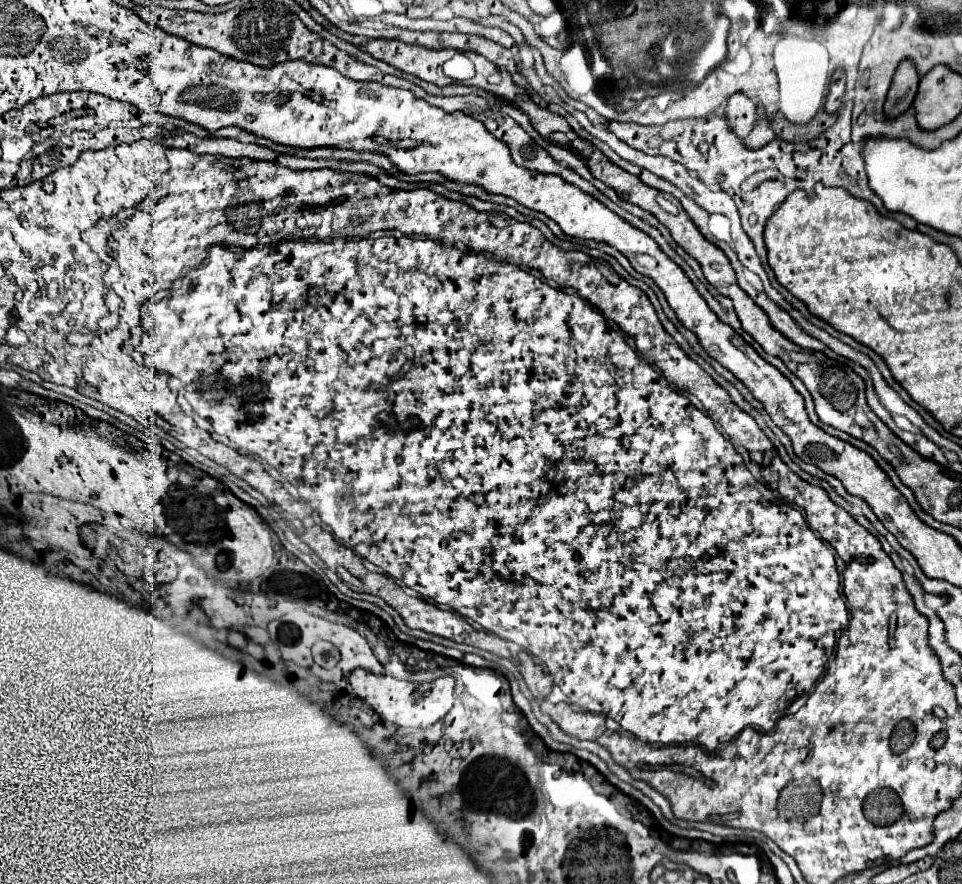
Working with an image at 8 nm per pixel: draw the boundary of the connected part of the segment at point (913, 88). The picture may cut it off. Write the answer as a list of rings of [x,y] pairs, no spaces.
[[[902,61],[900,67],[896,69],[892,87],[890,87],[886,103],[884,103],[884,115],[888,119],[894,119],[910,109],[914,95],[918,91],[918,81],[920,81],[920,77],[916,73],[916,67],[912,67],[910,61]]]

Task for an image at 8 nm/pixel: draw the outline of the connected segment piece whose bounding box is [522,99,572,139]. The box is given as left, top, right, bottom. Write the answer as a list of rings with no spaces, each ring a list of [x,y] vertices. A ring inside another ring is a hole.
[[[528,99],[528,103],[524,101],[522,105],[524,105],[524,107],[522,107],[524,113],[530,117],[532,127],[534,127],[544,139],[550,139],[552,133],[556,133],[556,131],[572,131],[570,125],[566,123],[566,119],[562,119],[560,115],[556,115],[556,113],[552,113],[552,111],[548,111],[548,109],[538,107],[538,105],[532,103],[530,99]]]

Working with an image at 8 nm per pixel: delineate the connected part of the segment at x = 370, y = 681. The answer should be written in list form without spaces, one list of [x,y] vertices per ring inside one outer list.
[[[356,669],[348,677],[354,693],[366,701],[384,721],[390,721],[398,727],[430,727],[436,721],[440,721],[450,709],[452,709],[452,689],[454,689],[454,679],[452,677],[440,677],[424,685],[424,691],[428,695],[422,701],[414,701],[414,695],[410,693],[410,683],[408,681],[398,681],[388,675],[372,675],[370,671]]]

